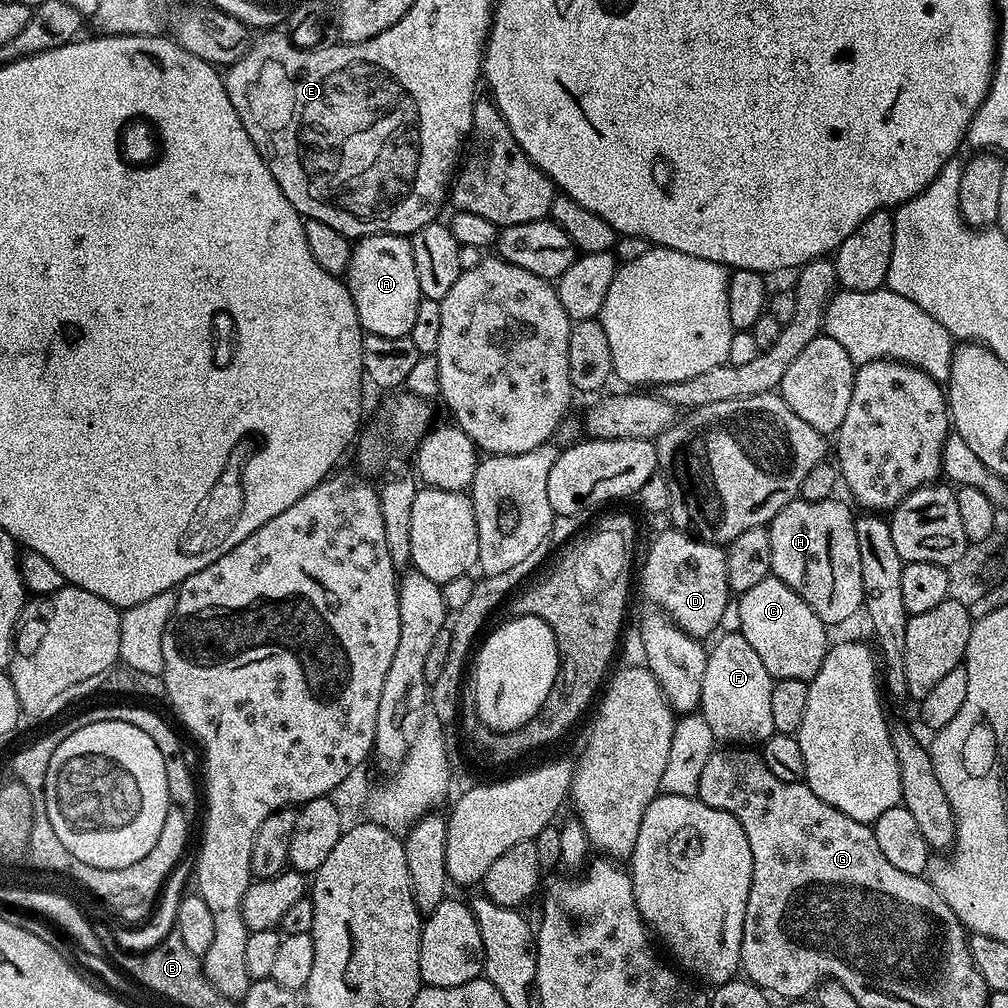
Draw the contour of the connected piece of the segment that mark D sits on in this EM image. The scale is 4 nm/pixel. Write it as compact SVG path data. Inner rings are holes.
M671 530L657 535L648 548L648 557L644 560L644 573L639 573L638 580L644 583L644 592L653 600L653 605L667 612L672 620L684 632L697 638L705 638L720 627L720 619L728 600L730 589L726 568L725 549L719 544L697 538L684 530Z

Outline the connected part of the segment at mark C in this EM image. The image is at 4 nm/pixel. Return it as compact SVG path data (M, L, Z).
M774 575L739 593L738 599L741 615L739 633L758 652L769 674L776 680L798 678L811 681L830 647L829 629L820 621L816 611L797 592L790 590L786 582Z

